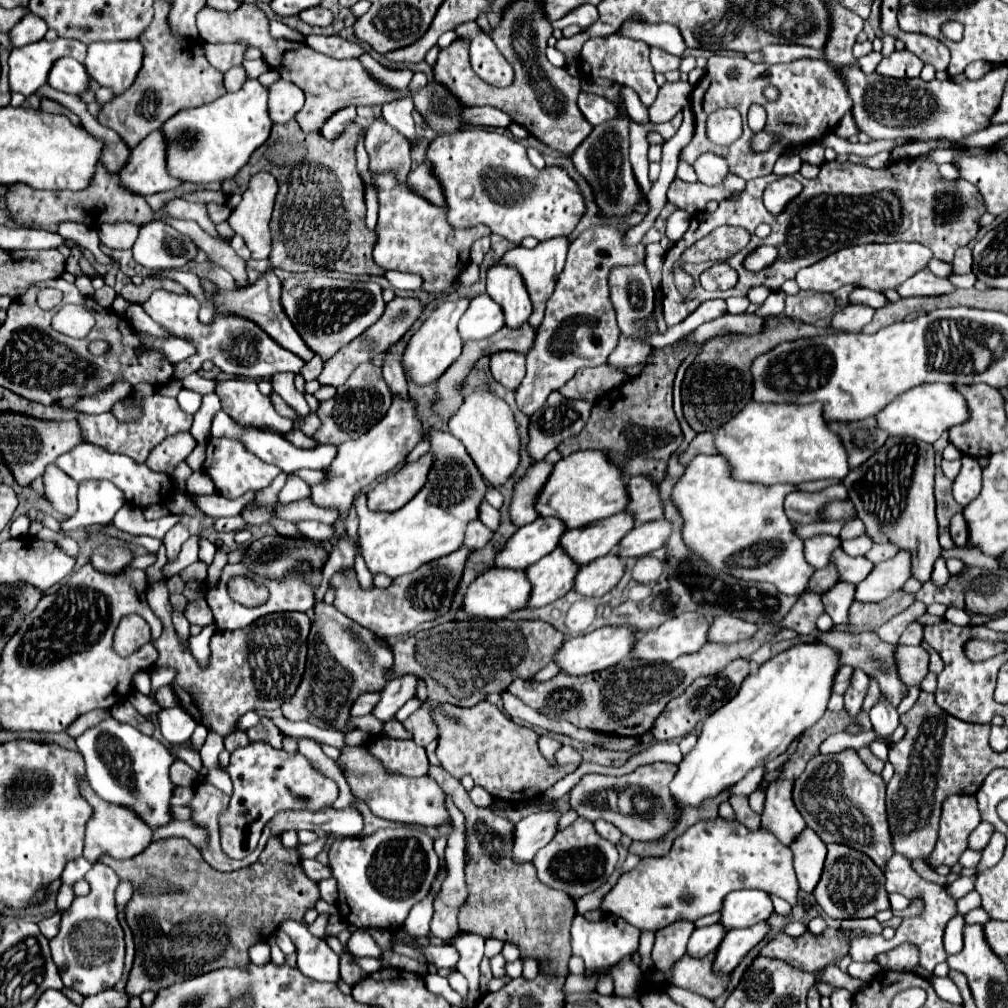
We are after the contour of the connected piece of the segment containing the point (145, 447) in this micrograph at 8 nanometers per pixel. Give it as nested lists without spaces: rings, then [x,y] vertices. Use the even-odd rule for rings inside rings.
[[[155,392],[155,394],[139,398],[139,400],[135,400],[131,396],[125,396],[121,400],[123,400],[123,404],[127,408],[139,408],[141,416],[137,420],[133,420],[133,422],[121,422],[111,412],[105,412],[105,414],[99,414],[99,416],[89,416],[89,414],[79,412],[77,414],[77,422],[79,422],[81,436],[83,436],[85,442],[101,446],[107,452],[125,454],[125,456],[133,458],[135,462],[145,462],[145,458],[147,458],[151,448],[155,448],[159,442],[163,442],[171,434],[189,430],[191,424],[193,424],[193,416],[183,412],[175,398],[167,398],[167,396]]]

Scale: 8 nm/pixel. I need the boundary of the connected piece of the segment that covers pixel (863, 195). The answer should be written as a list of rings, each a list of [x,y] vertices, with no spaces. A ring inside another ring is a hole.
[[[907,158],[907,160],[895,160],[893,164],[885,166],[885,168],[879,168],[879,170],[873,170],[873,168],[867,168],[863,164],[853,164],[853,162],[823,162],[821,164],[821,172],[817,178],[803,178],[803,176],[795,176],[801,184],[803,184],[803,190],[797,198],[793,198],[785,210],[781,214],[771,214],[765,204],[763,204],[763,190],[765,186],[775,181],[777,176],[774,173],[763,176],[763,178],[755,178],[751,182],[747,182],[745,190],[741,192],[739,200],[737,202],[721,202],[719,208],[715,212],[699,212],[691,218],[691,224],[689,224],[689,230],[685,232],[685,236],[673,244],[673,250],[669,248],[667,254],[665,254],[665,262],[663,262],[663,273],[661,280],[661,294],[663,294],[663,316],[665,324],[671,328],[679,322],[683,322],[703,300],[711,300],[711,298],[729,298],[729,296],[747,296],[747,292],[753,288],[753,286],[767,286],[771,290],[779,290],[783,280],[789,280],[789,278],[795,278],[797,270],[805,268],[805,266],[811,266],[815,262],[819,262],[821,258],[825,258],[827,254],[833,254],[837,250],[843,250],[847,246],[857,246],[857,244],[881,244],[881,242],[919,242],[919,244],[925,244],[927,248],[933,250],[933,256],[937,260],[943,260],[943,262],[951,262],[957,248],[961,246],[967,246],[975,236],[977,236],[977,230],[979,230],[979,216],[985,212],[985,206],[983,206],[983,200],[981,200],[981,194],[977,194],[977,188],[967,182],[967,180],[955,180],[955,182],[947,182],[941,174],[939,174],[939,166],[933,162],[933,160],[915,160],[915,158]],[[761,222],[767,222],[771,226],[771,234],[767,238],[759,238],[755,236],[755,228],[761,224]],[[723,224],[729,224],[729,226],[741,226],[741,228],[747,228],[751,232],[751,242],[747,244],[745,250],[737,252],[735,256],[731,256],[727,262],[729,266],[733,266],[739,274],[739,282],[733,290],[727,290],[727,292],[707,292],[699,286],[699,274],[707,268],[707,262],[705,264],[681,264],[681,270],[687,272],[689,276],[695,278],[695,286],[693,286],[693,292],[687,296],[687,298],[681,298],[677,296],[677,286],[673,282],[673,266],[681,260],[681,254],[691,246],[695,244],[697,240],[705,238],[711,230],[715,230],[717,226],[723,226]],[[757,246],[775,246],[779,250],[779,258],[765,270],[761,272],[749,272],[741,266],[743,258]]]

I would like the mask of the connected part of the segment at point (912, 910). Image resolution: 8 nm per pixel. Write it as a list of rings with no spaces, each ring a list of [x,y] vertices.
[[[917,899],[915,901],[916,903],[911,903],[905,910],[892,910],[893,915],[900,918],[914,918],[919,916],[923,911],[924,904],[920,899]]]

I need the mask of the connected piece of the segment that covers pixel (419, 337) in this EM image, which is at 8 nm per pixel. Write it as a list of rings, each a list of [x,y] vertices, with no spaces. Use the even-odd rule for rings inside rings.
[[[461,298],[455,302],[443,302],[425,322],[423,326],[411,336],[405,354],[403,354],[403,370],[405,376],[417,384],[417,386],[427,386],[431,382],[437,382],[437,378],[459,358],[463,340],[457,334],[457,324],[461,314],[467,310],[469,300]]]

